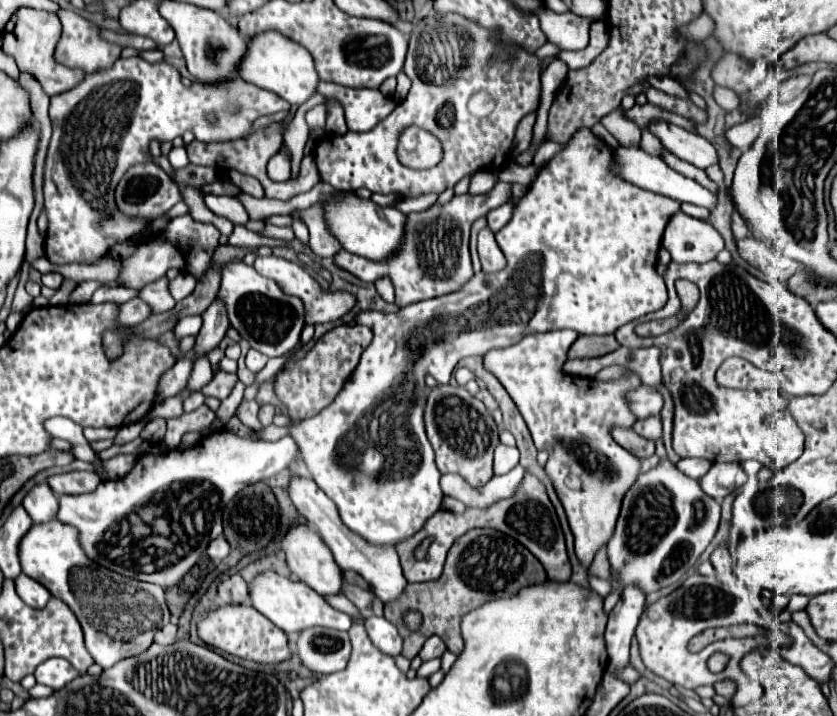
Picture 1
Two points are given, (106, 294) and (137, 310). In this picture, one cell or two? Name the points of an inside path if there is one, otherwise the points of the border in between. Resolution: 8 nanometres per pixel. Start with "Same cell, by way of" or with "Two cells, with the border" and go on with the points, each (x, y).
Two cells, with the border (118, 306), (138, 296)

